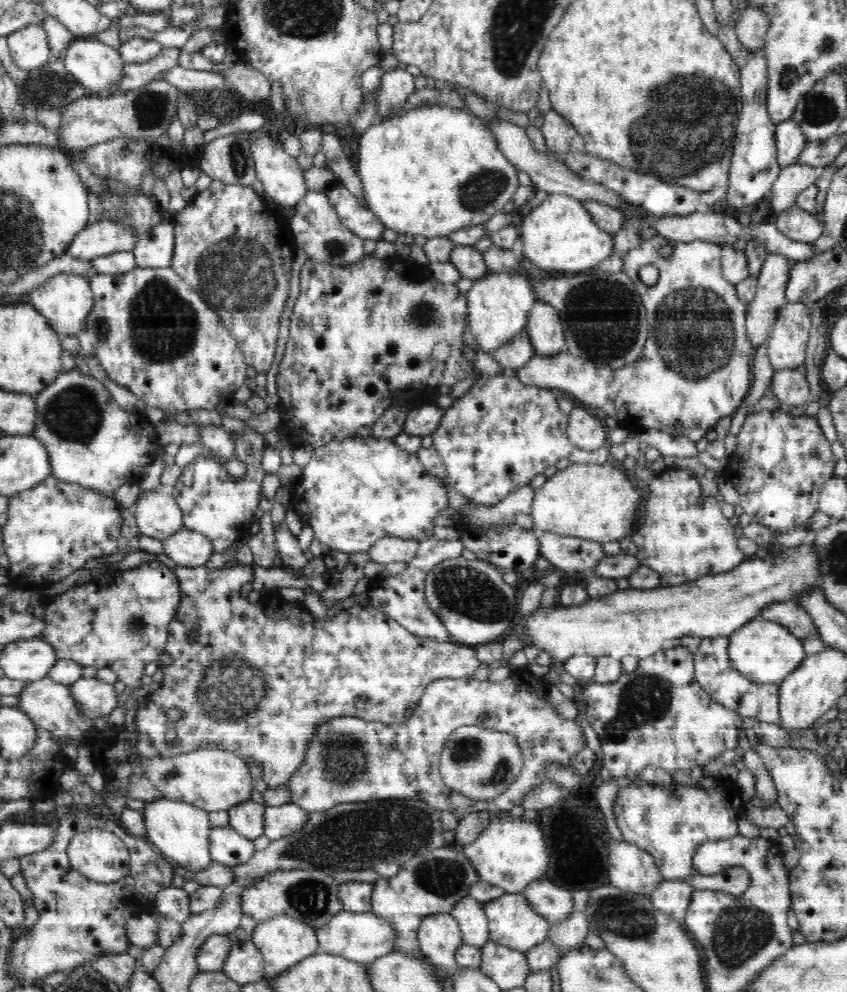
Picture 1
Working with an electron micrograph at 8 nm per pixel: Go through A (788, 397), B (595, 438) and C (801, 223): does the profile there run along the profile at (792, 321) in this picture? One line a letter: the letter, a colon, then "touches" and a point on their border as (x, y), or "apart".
A: touches (785, 368)
B: apart
C: apart

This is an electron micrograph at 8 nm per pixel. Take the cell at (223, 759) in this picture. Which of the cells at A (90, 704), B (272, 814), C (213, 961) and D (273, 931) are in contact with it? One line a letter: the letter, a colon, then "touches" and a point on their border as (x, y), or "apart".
A: apart
B: apart
C: apart
D: apart

